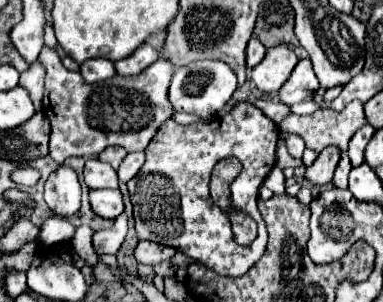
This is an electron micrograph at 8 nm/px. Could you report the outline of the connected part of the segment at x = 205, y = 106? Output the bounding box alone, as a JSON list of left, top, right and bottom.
[168,60,236,118]

